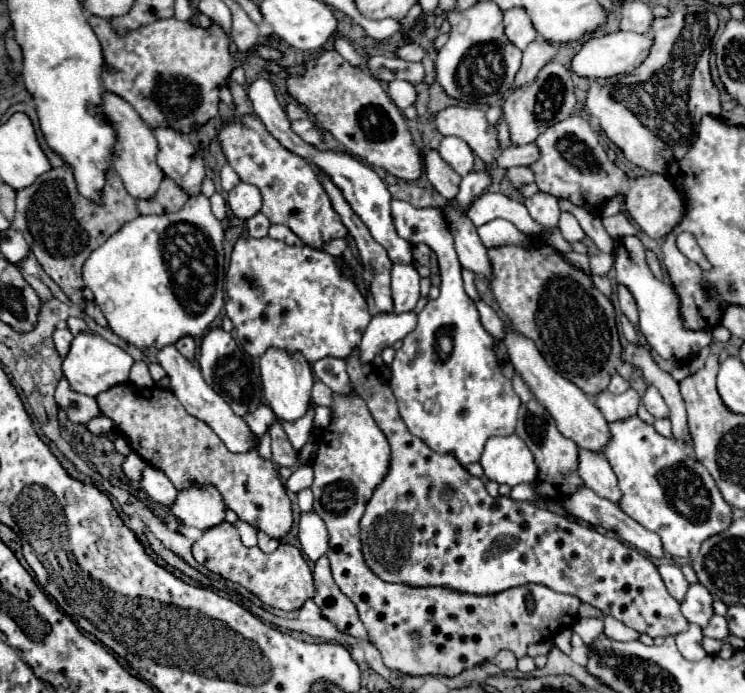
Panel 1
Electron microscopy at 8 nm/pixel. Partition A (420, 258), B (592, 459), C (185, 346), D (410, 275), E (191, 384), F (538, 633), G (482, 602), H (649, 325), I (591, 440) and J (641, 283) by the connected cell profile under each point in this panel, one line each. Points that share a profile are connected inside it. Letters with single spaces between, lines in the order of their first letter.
A
B
C
D
E
F G
H J
I

